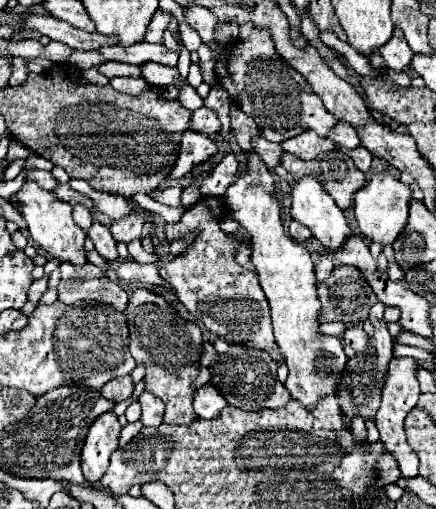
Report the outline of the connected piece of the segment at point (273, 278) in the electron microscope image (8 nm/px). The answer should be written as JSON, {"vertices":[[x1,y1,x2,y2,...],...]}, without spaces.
{"vertices":[[234,106,230,110,230,126,238,146,244,154,248,154,248,170,226,190,226,210,230,218,244,226,250,234,250,258,254,264,254,272,258,274,260,286,268,298,276,344,290,370,284,386,292,398,300,400,306,408,312,408,318,404,318,400,322,400,322,396,336,392,348,356,344,354,344,348,338,338,318,334,316,318,320,312,320,300,316,294,314,262,310,252,304,246,290,240,290,236,284,230,280,218,280,204,276,200,274,174,266,168,266,164,262,164,262,158,252,148,252,138,260,136,258,124,254,124,252,116,246,116,246,112]]}

